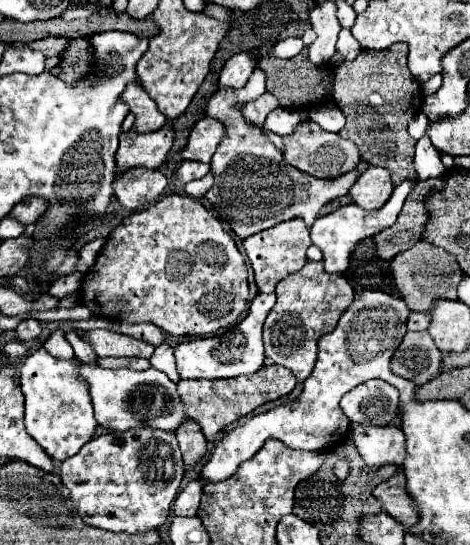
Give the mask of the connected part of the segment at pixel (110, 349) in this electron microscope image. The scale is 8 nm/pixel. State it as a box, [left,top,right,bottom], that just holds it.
[82,330,154,358]

